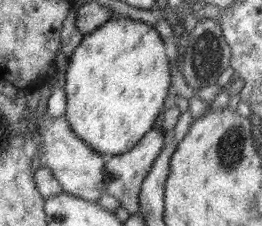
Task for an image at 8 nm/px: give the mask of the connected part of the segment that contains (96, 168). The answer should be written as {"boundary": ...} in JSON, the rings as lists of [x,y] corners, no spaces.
{"boundary":[[[41,111],[39,115],[42,119],[42,140],[38,144],[40,154],[38,156],[40,167],[45,167],[52,171],[52,175],[64,192],[74,197],[82,198],[88,202],[97,203],[102,194],[106,193],[104,189],[104,166],[106,166],[106,157],[92,150],[84,141],[72,132],[65,115],[61,117],[51,117]]]}

